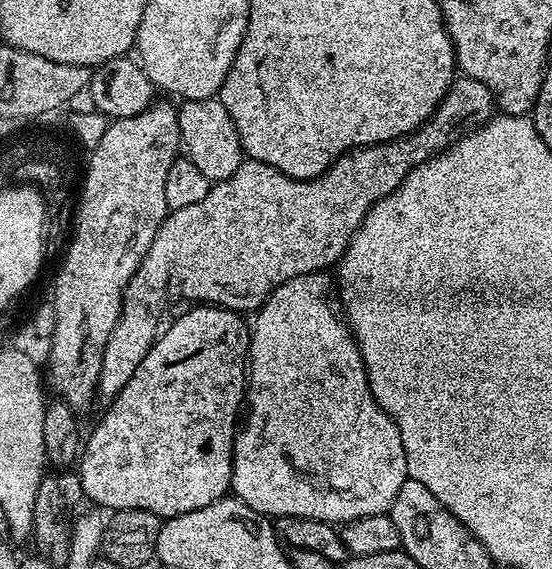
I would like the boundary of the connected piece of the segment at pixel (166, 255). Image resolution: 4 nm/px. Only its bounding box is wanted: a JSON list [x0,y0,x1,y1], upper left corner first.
[98,74,494,401]

